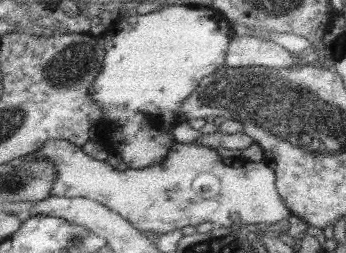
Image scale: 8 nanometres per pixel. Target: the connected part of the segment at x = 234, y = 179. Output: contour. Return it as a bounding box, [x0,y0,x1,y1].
[34,139,291,237]

